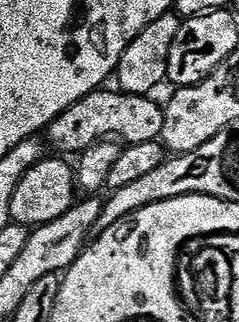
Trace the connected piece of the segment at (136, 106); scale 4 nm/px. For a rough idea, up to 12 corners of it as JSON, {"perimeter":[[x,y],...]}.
{"perimeter":[[93,91],[51,122],[56,151],[162,139],[154,97]]}

